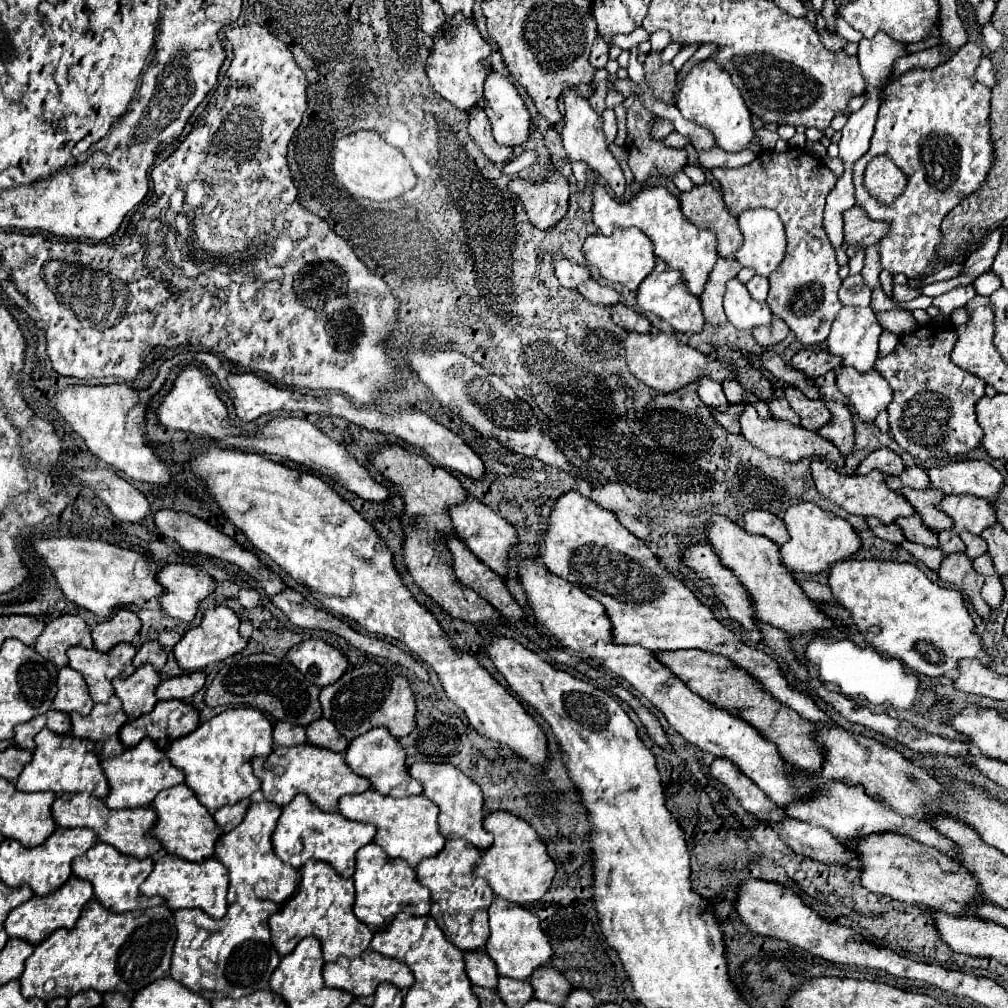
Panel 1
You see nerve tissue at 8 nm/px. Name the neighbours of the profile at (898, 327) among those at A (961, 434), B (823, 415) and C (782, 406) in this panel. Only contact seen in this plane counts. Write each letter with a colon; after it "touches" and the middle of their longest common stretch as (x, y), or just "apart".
A: touches (910, 331)
B: apart
C: apart

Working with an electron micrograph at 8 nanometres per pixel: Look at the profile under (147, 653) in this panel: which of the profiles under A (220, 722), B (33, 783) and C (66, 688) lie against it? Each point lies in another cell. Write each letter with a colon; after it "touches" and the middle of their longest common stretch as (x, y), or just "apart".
A: apart
B: apart
C: apart

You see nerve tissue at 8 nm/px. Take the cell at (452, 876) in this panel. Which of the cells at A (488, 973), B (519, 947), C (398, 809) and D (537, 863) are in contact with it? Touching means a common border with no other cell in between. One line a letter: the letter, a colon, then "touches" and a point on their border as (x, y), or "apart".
A: touches (472, 949)
B: touches (488, 921)
C: touches (431, 856)
D: touches (482, 879)

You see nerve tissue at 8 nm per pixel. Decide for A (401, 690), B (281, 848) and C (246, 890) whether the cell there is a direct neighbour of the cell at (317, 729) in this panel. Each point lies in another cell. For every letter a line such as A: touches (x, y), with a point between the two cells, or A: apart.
A: touches (336, 727)
B: apart
C: apart

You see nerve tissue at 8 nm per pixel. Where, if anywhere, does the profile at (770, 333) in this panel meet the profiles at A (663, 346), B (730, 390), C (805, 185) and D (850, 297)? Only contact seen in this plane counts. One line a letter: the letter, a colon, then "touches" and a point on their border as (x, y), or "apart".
A: apart
B: apart
C: touches (783, 321)
D: apart

